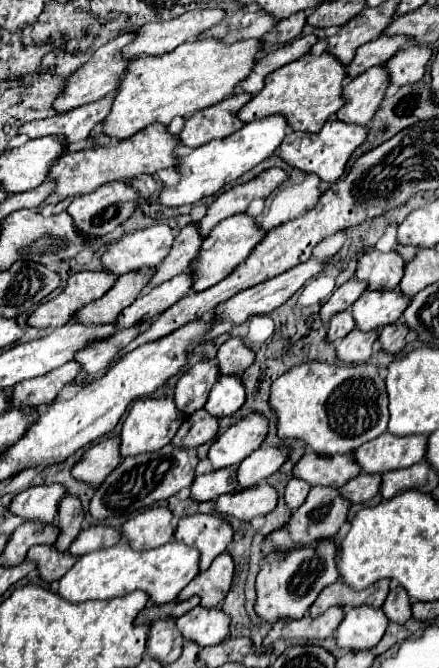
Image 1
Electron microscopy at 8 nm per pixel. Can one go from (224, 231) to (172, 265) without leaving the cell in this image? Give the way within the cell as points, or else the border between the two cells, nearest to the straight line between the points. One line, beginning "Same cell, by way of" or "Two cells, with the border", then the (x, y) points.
Two cells, with the border (189, 270), (191, 262), (193, 262), (193, 260), (198, 256), (198, 249), (201, 247), (201, 244), (203, 243), (204, 239)

